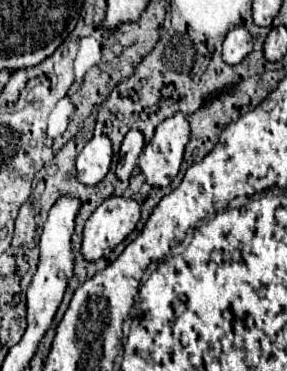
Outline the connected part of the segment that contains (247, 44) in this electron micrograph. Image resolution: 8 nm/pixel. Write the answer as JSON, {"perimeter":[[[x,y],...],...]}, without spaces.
{"perimeter":[[[235,27],[223,41],[223,61],[229,65],[241,63],[253,51],[253,37],[245,27]]]}

